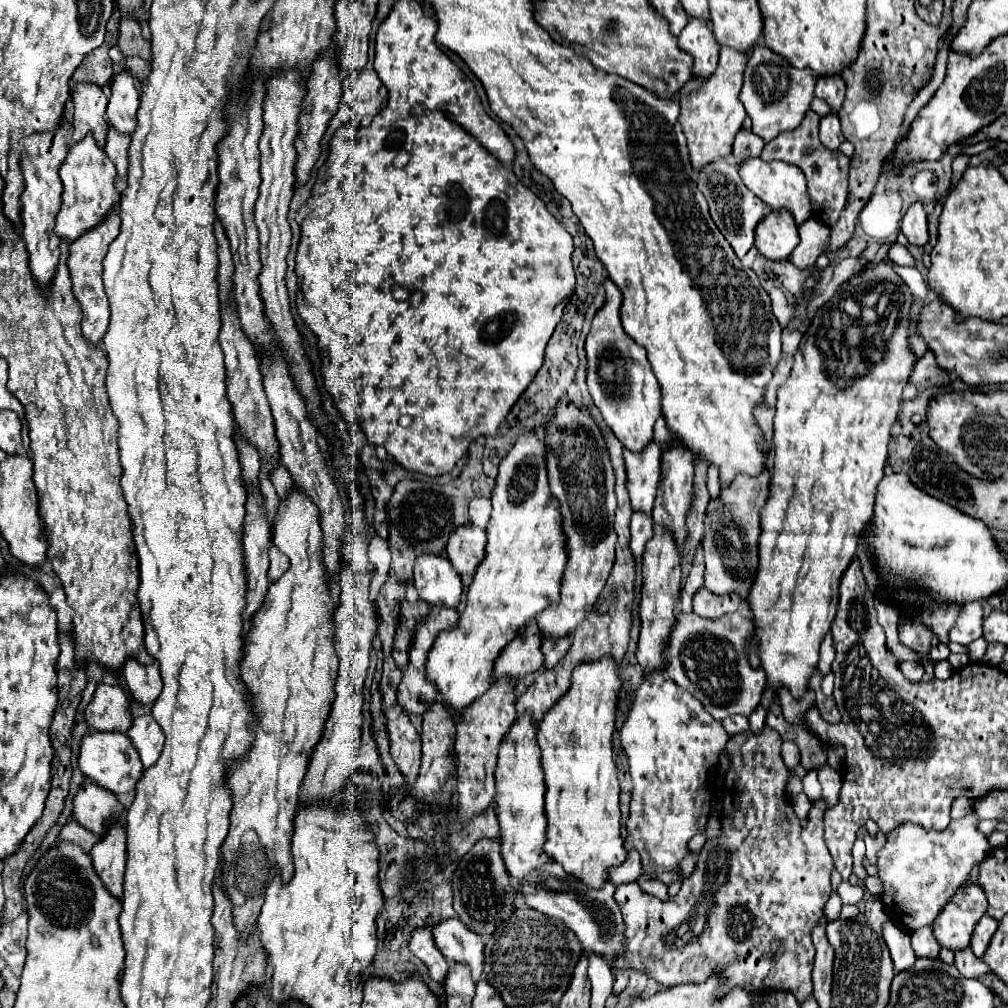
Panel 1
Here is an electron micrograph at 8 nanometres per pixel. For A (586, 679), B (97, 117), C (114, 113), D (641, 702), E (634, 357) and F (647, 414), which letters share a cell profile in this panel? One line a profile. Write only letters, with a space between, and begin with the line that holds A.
A
B
C
D
E F

